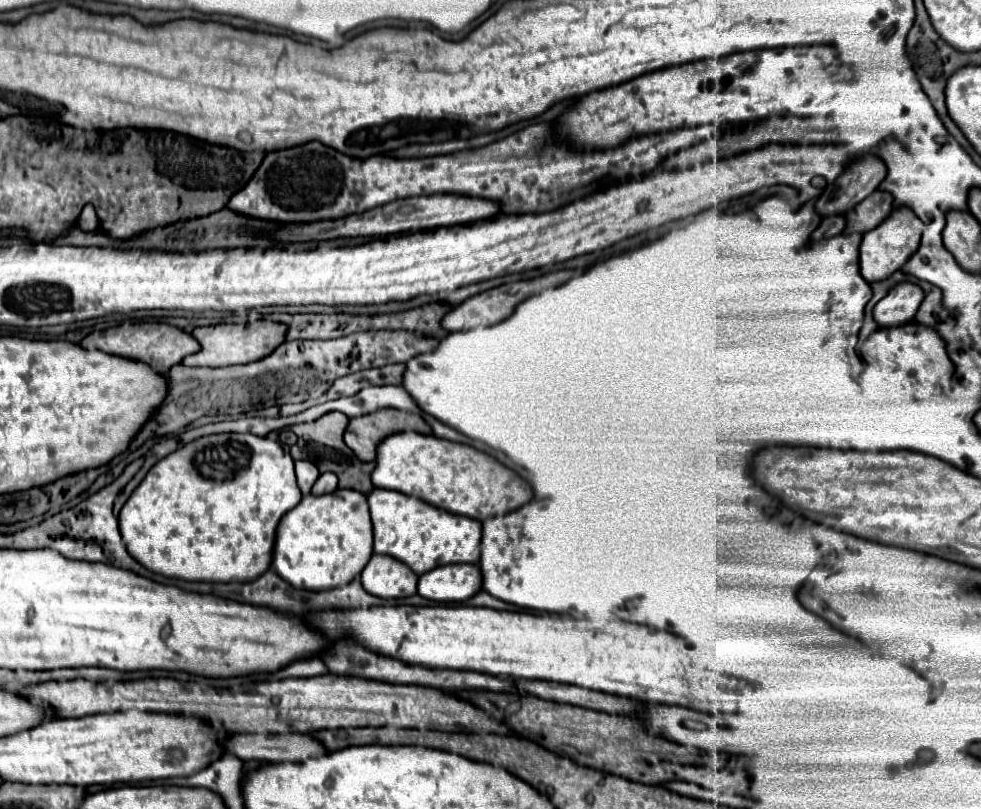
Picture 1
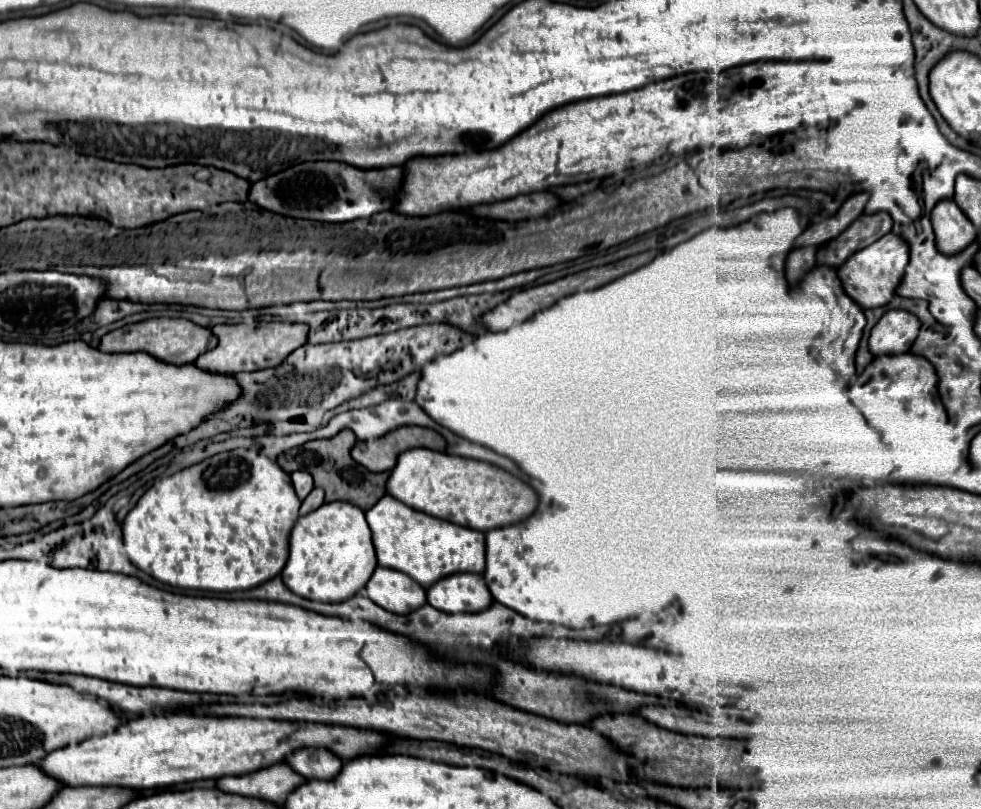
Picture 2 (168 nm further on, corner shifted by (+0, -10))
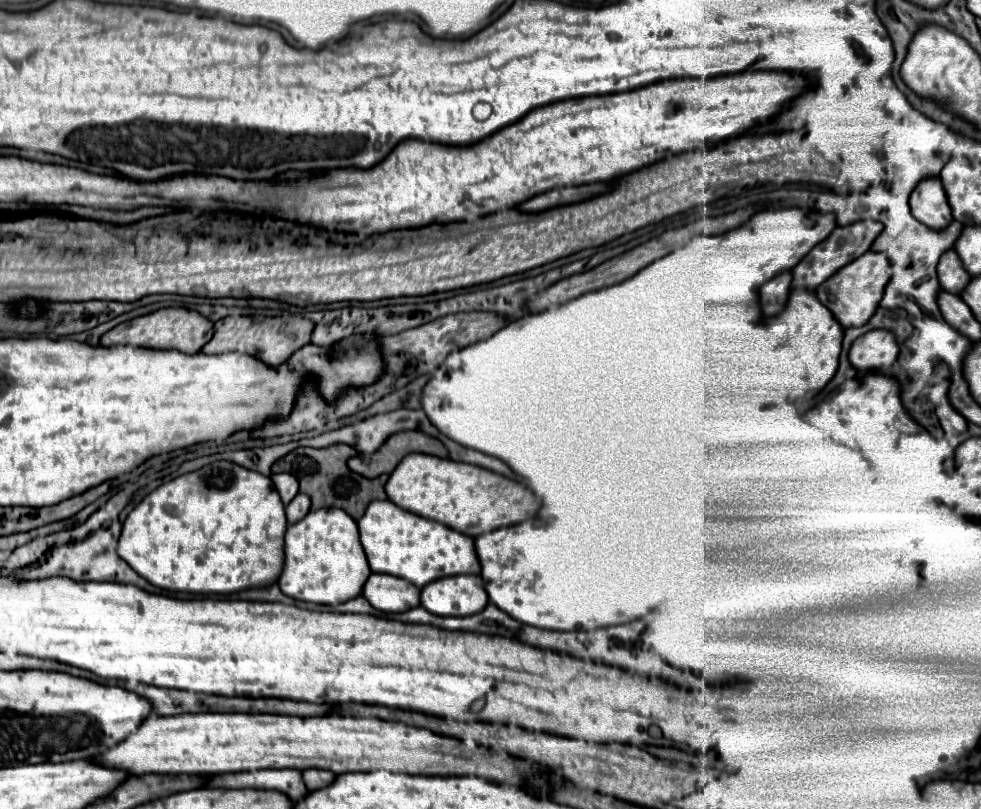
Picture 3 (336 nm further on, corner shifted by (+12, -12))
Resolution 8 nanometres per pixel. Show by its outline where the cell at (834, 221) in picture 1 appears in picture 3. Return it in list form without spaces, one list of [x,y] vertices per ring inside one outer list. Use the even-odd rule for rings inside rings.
[[[782,272],[776,278],[772,278],[768,284],[762,286],[760,306],[762,306],[764,316],[776,316],[784,308],[790,296],[790,282],[792,282],[792,274]]]

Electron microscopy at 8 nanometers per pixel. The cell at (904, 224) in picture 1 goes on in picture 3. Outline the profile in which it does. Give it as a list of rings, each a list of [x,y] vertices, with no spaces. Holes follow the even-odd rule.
[[[866,252],[864,256],[856,258],[852,264],[840,268],[840,272],[830,276],[816,290],[816,296],[828,310],[834,312],[832,316],[838,320],[843,328],[860,327],[874,316],[874,312],[882,300],[884,286],[888,284],[890,276],[892,276],[892,268],[890,268],[886,256],[880,252]]]

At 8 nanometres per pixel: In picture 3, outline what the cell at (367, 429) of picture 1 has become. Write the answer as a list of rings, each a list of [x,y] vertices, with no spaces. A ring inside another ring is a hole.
[[[412,430],[412,432],[398,432],[390,436],[380,450],[374,454],[360,454],[348,460],[350,470],[362,474],[364,478],[378,478],[380,474],[392,474],[394,468],[400,464],[400,460],[406,454],[412,452],[422,452],[422,454],[432,454],[438,458],[448,458],[448,450],[444,444],[424,432]]]

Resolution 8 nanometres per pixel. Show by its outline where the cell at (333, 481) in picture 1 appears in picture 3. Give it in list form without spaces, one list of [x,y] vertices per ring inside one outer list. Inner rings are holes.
[[[298,494],[292,504],[286,506],[288,524],[296,524],[296,520],[302,520],[310,512],[310,498],[306,494]]]

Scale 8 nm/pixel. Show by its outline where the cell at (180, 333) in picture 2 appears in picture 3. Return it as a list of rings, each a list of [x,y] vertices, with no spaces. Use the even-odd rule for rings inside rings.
[[[160,308],[152,314],[146,316],[138,316],[130,322],[118,324],[116,328],[108,330],[100,344],[102,346],[116,346],[116,344],[132,344],[132,346],[142,346],[142,348],[158,348],[158,350],[166,350],[166,348],[174,348],[186,354],[196,354],[200,352],[200,348],[212,338],[214,334],[214,324],[202,316],[196,310],[190,308]]]

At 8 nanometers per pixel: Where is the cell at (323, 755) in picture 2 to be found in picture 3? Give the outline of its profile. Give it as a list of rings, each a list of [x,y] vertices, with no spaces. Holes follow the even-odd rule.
[[[304,770],[304,782],[306,782],[306,788],[308,792],[314,792],[314,790],[320,790],[320,788],[326,788],[328,784],[332,784],[336,780],[336,774],[328,772],[328,770]]]

